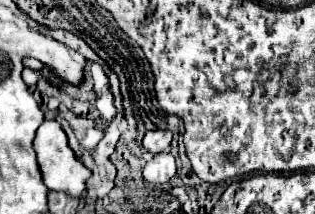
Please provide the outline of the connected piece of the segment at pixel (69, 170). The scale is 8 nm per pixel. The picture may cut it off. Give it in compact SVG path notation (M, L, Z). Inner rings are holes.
M44 121L38 131L36 131L36 139L34 139L34 151L38 155L38 165L42 169L42 177L48 189L52 191L62 191L70 197L74 195L82 195L86 189L86 181L90 177L90 169L84 167L84 163L74 155L74 151L68 145L66 133L62 131L60 123L56 121Z

